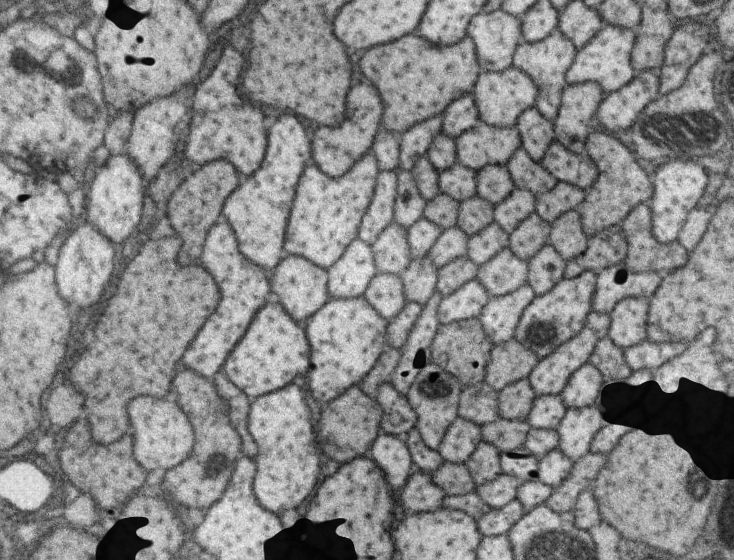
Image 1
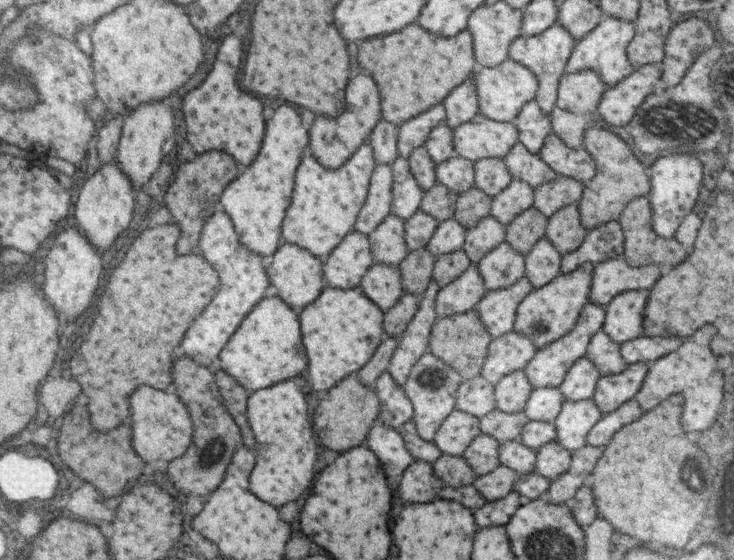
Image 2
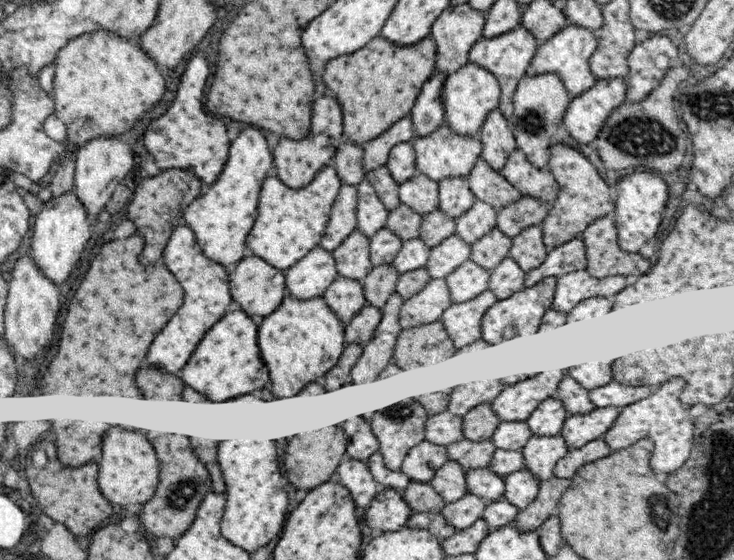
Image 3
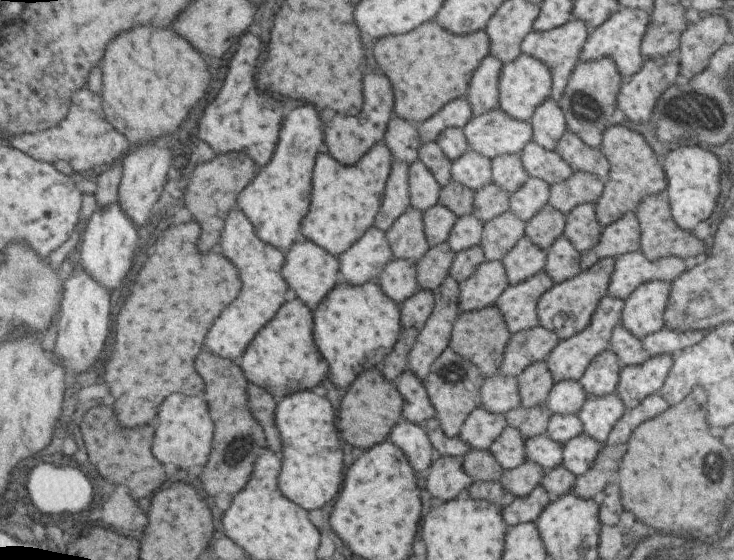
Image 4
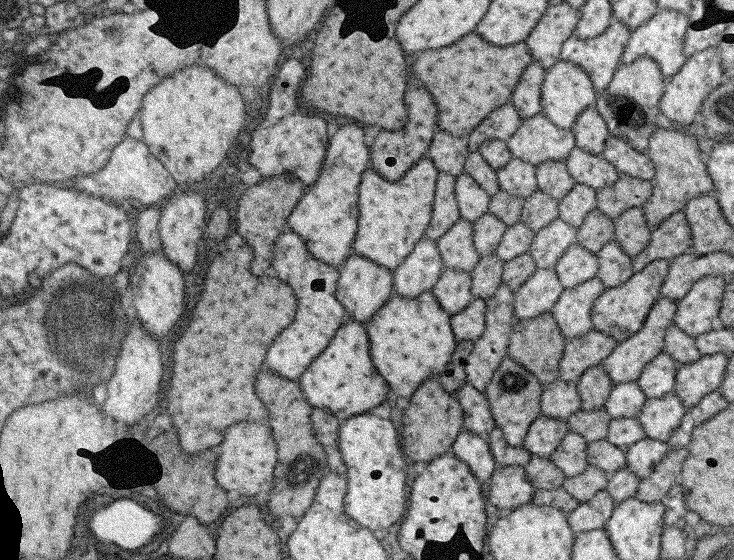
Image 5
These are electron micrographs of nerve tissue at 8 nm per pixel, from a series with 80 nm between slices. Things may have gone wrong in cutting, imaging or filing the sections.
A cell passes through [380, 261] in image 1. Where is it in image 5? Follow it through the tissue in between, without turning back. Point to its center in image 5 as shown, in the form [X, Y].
[456, 248]

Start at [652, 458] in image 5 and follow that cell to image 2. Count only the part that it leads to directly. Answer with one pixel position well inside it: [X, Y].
[552, 460]

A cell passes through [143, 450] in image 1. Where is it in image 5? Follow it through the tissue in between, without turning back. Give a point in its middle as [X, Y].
[246, 458]

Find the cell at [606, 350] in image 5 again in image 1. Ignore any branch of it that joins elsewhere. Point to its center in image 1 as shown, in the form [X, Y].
[511, 361]

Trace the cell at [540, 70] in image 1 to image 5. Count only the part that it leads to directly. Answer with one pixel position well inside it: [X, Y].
[599, 57]

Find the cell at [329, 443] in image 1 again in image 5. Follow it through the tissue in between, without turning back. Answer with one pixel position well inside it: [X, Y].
[432, 418]

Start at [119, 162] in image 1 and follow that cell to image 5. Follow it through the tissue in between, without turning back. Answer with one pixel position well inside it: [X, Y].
[158, 285]

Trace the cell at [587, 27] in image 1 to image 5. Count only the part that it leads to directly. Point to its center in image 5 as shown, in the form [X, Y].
[635, 8]

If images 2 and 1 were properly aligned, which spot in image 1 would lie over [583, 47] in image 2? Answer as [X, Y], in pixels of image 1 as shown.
[589, 50]

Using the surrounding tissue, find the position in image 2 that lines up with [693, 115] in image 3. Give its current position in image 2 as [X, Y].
[733, 93]

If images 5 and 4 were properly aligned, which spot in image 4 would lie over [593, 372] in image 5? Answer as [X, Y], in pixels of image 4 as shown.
[542, 363]

